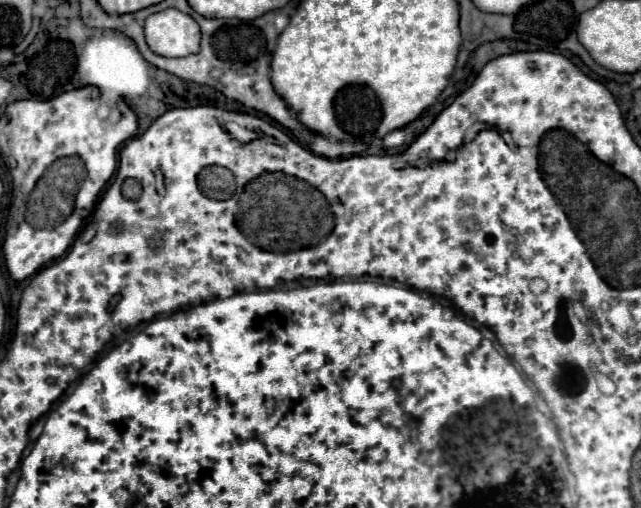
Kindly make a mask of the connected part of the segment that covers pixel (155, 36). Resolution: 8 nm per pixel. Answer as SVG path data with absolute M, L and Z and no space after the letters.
M165 9L145 19L145 39L163 57L185 57L199 51L199 25L179 9Z

